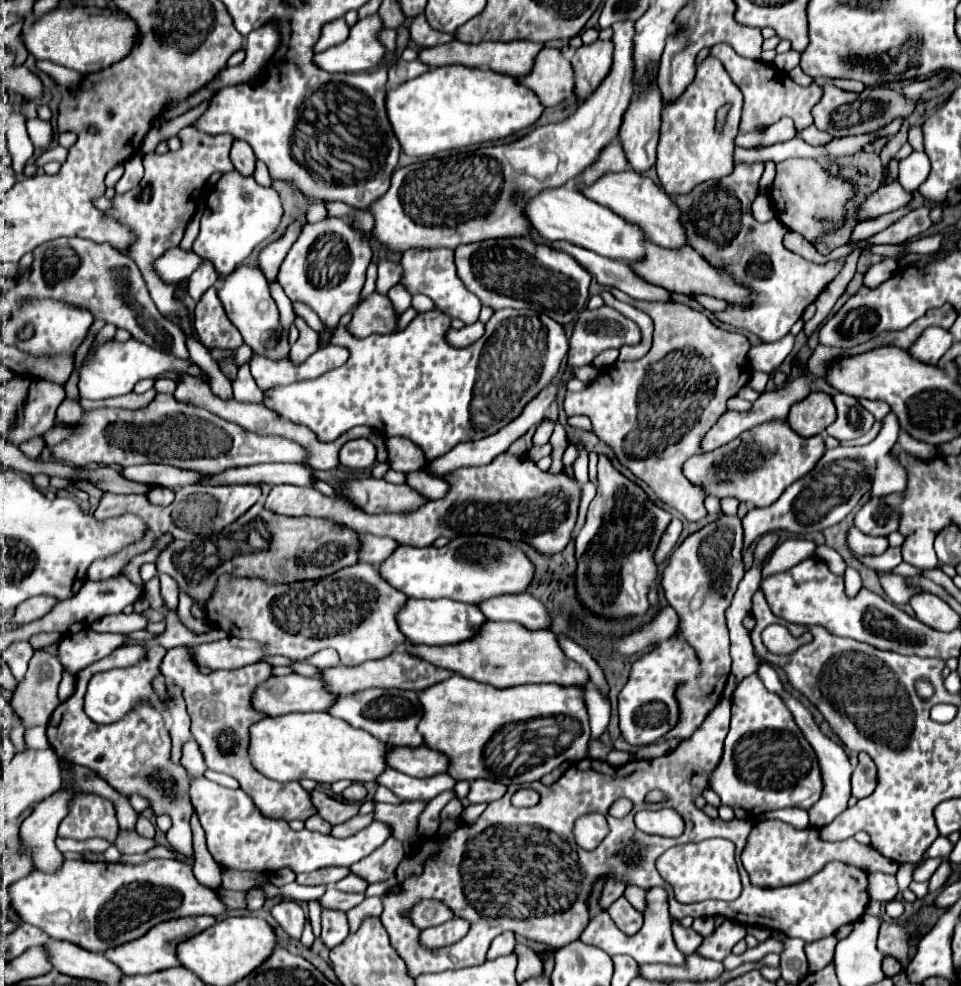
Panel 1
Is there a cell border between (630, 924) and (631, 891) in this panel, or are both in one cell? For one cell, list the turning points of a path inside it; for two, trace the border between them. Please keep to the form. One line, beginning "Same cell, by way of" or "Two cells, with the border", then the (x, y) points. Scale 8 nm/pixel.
Two cells, with the border (624, 895), (630, 901), (630, 904), (638, 912), (640, 912), (640, 914), (643, 915)

